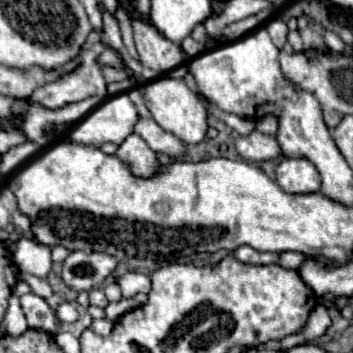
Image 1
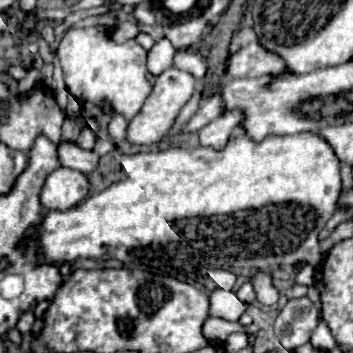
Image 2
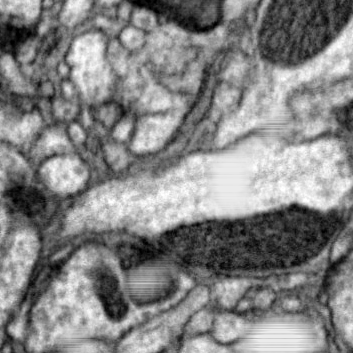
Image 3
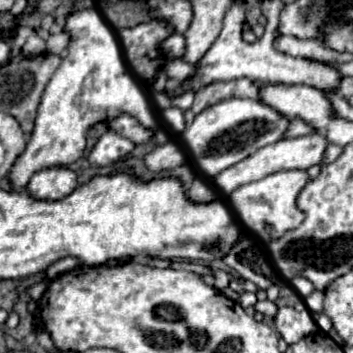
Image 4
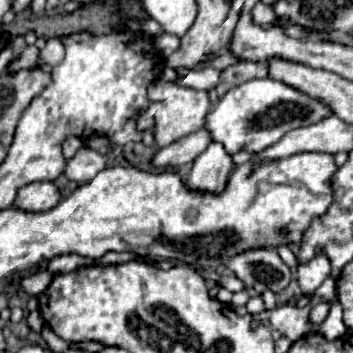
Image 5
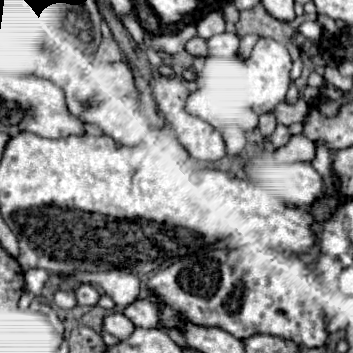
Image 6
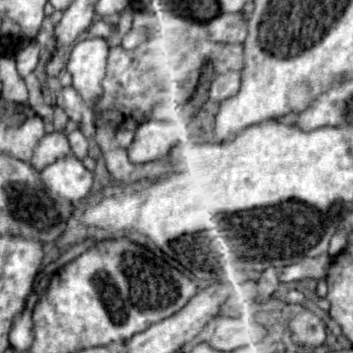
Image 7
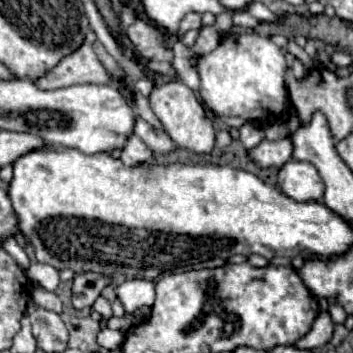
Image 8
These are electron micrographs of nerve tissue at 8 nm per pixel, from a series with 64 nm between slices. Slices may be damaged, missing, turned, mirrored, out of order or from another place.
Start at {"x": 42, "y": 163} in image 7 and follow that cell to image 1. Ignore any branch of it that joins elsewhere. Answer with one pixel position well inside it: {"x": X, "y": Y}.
{"x": 257, "y": 147}

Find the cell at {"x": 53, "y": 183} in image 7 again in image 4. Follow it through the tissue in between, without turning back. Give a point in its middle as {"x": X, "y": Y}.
{"x": 55, "y": 183}

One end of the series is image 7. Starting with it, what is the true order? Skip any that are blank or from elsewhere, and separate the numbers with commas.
7, 3, 6, 2, 8, 1, 5, 4

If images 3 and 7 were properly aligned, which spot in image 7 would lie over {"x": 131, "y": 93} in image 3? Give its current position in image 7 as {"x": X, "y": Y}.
{"x": 133, "y": 100}

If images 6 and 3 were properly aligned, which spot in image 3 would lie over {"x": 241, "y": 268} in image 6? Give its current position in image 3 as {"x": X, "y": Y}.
{"x": 107, "y": 274}

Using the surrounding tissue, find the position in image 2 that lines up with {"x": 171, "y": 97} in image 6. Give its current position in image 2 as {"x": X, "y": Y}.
{"x": 178, "y": 82}

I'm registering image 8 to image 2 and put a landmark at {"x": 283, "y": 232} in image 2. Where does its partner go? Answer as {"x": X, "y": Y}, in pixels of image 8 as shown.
{"x": 61, "y": 242}

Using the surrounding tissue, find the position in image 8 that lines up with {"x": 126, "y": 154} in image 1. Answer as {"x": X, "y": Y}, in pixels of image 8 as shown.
{"x": 133, "y": 165}

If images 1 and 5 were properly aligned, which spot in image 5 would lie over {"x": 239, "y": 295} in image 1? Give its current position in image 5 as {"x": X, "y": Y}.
{"x": 117, "y": 293}

